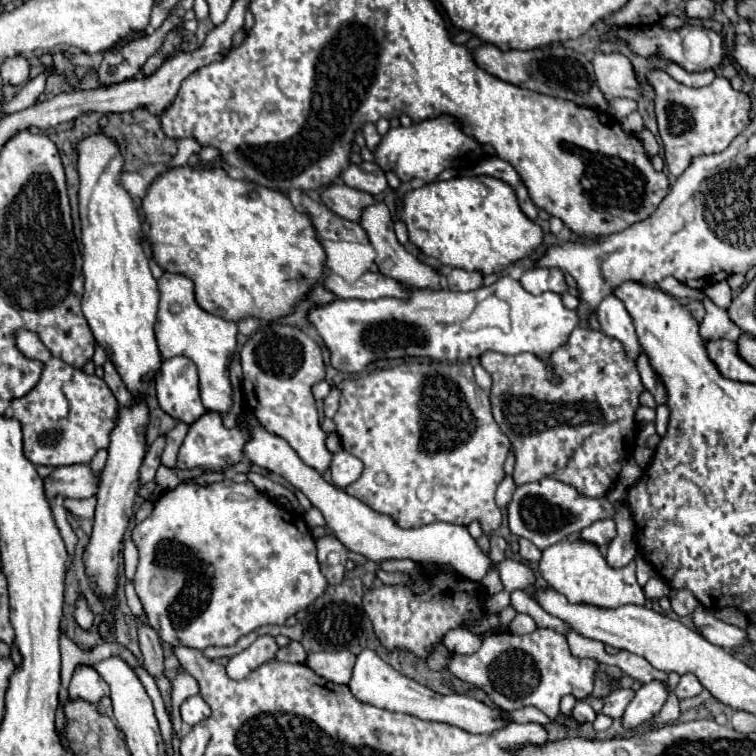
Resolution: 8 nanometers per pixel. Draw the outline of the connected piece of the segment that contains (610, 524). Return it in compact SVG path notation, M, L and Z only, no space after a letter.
M612 518L608 520L598 520L596 524L590 524L588 528L584 528L580 532L580 538L582 540L588 540L588 542L594 542L596 546L606 546L614 540L616 536L616 524Z

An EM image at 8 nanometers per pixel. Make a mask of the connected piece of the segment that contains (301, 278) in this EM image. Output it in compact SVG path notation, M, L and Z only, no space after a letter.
M178 166L158 174L140 202L140 212L148 224L144 242L150 246L152 258L170 274L190 278L198 306L226 320L238 322L246 316L272 320L288 316L296 300L306 298L310 288L322 278L326 254L308 214L296 212L282 192L234 180L222 168Z

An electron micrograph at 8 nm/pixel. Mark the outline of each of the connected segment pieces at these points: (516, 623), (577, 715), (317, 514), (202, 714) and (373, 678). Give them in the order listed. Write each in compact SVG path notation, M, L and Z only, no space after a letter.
M516 614L508 624L508 630L512 634L530 634L536 630L536 622L528 614Z
M580 700L580 702L574 706L574 710L572 710L572 718L574 718L576 722L594 722L596 712L592 710L592 706L590 706L586 700Z
M314 507L305 513L304 520L311 528L318 526L326 527L326 522L322 513Z
M190 696L180 706L180 714L182 714L182 722L184 724L196 726L198 722L202 722L204 718L210 716L210 706L200 696Z
M364 650L358 654L356 664L354 664L354 674L350 680L350 690L352 694L366 704L394 710L394 712L406 712L412 716L418 716L422 720L432 720L432 722L446 722L458 728L464 728L466 732L472 734L490 734L496 728L502 728L506 720L502 720L502 710L500 708L490 708L484 702L470 698L470 696L460 696L460 694L438 694L430 690L424 684L418 684L416 680L406 678L404 674L396 672L392 666L388 666L374 650Z

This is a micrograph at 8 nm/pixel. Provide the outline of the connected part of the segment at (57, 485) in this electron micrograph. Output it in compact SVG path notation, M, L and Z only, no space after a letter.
M88 464L60 466L44 480L44 484L48 498L90 498L98 492L100 474L92 472Z

